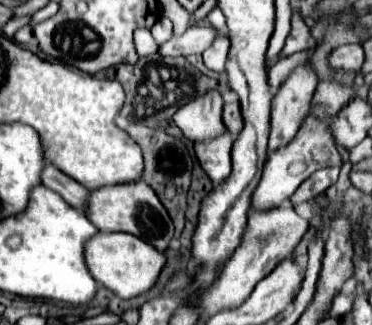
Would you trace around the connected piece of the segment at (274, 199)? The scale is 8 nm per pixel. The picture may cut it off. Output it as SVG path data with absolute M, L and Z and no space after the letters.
M307 116L305 122L301 124L295 140L277 150L277 152L269 152L269 158L265 162L263 174L261 174L261 182L253 192L253 208L257 210L267 210L267 208L275 208L281 206L284 202L288 201L299 188L299 184L303 180L307 180L315 170L325 168L325 166L341 166L341 156L335 148L333 136L329 134L325 122L317 120L315 116Z

